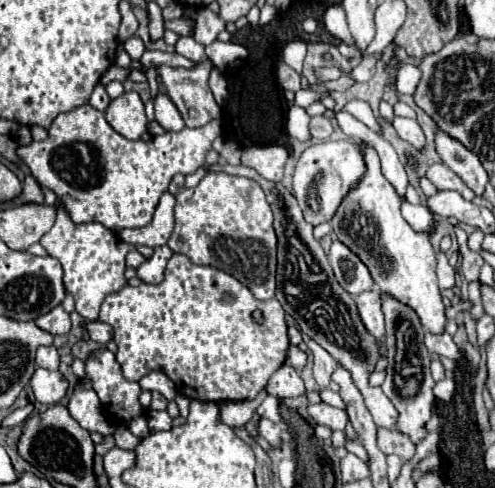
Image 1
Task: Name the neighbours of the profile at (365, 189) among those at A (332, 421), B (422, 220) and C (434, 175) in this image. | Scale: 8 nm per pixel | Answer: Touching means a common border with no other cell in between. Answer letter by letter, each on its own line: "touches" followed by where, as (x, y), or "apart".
A: apart
B: touches (409, 222)
C: apart

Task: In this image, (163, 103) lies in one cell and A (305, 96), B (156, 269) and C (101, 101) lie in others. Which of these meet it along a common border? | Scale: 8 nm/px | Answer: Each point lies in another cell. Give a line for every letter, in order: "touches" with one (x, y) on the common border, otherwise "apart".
A: apart
B: apart
C: apart

